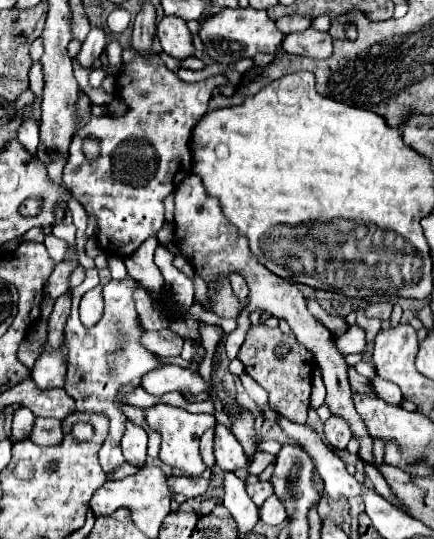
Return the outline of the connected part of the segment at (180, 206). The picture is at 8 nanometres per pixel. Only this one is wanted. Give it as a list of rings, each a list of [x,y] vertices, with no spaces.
[[[197,174],[185,176],[185,180],[177,186],[177,192],[173,192],[173,194],[175,194],[175,232],[173,232],[173,238],[175,238],[181,254],[193,266],[195,274],[201,276],[203,282],[209,286],[209,284],[213,284],[213,280],[227,278],[227,276],[231,276],[231,272],[237,272],[239,276],[245,278],[245,282],[249,286],[249,302],[247,302],[247,306],[241,310],[241,314],[237,318],[237,328],[225,340],[227,356],[231,360],[237,356],[237,352],[239,352],[239,348],[241,348],[241,344],[245,340],[245,332],[251,326],[251,320],[249,320],[251,312],[261,310],[261,312],[265,312],[269,316],[275,316],[279,320],[287,320],[287,324],[291,326],[291,332],[297,336],[299,344],[303,344],[305,348],[309,348],[309,352],[313,352],[313,358],[315,358],[317,366],[323,372],[323,382],[325,382],[325,388],[327,388],[327,400],[325,402],[329,404],[329,410],[333,414],[343,416],[351,424],[353,436],[357,436],[359,442],[361,442],[359,458],[365,460],[365,462],[373,462],[375,464],[371,436],[367,434],[365,424],[361,422],[359,414],[353,408],[351,388],[349,388],[349,380],[347,380],[347,364],[345,364],[341,352],[337,350],[335,336],[309,314],[309,310],[305,306],[305,298],[297,290],[295,284],[275,276],[273,272],[269,272],[257,260],[257,256],[253,256],[253,252],[249,250],[247,240],[243,236],[239,236],[233,226],[227,224],[227,220],[225,220],[225,216],[221,212],[219,200],[211,198],[205,192],[203,182],[201,182],[201,178]]]

